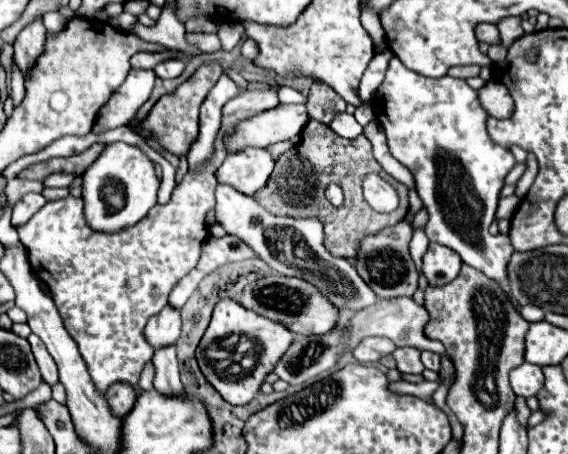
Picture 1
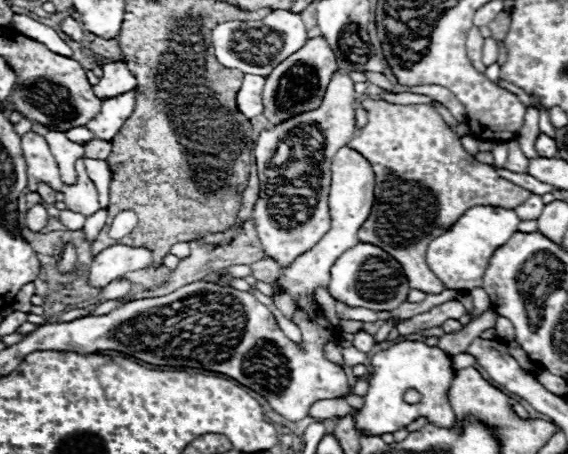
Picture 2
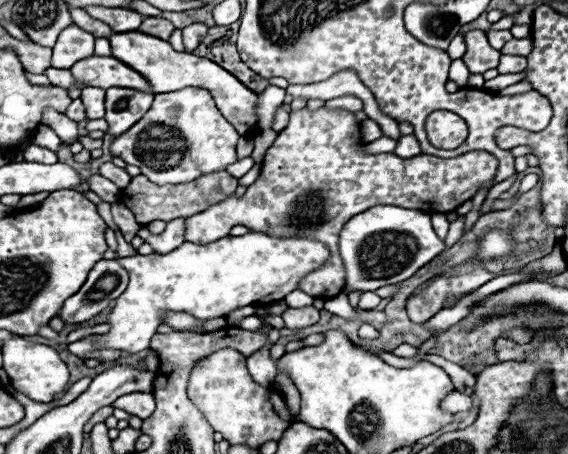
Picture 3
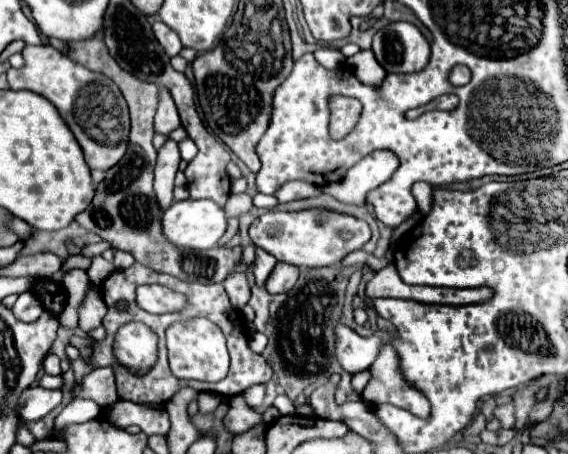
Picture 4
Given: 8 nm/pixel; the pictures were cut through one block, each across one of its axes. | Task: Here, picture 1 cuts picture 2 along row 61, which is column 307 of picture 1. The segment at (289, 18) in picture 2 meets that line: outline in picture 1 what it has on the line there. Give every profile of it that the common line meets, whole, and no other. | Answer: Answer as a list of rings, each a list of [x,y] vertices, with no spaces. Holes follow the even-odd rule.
[[[218,184],[216,218],[218,224],[222,224],[222,228],[226,230],[226,234],[236,234],[274,272],[282,276],[304,278],[304,282],[312,282],[338,310],[368,308],[378,302],[378,296],[364,284],[354,266],[348,260],[336,258],[326,250],[324,224],[320,220],[316,218],[296,220],[274,216],[266,212],[254,198],[244,196],[226,184]]]

